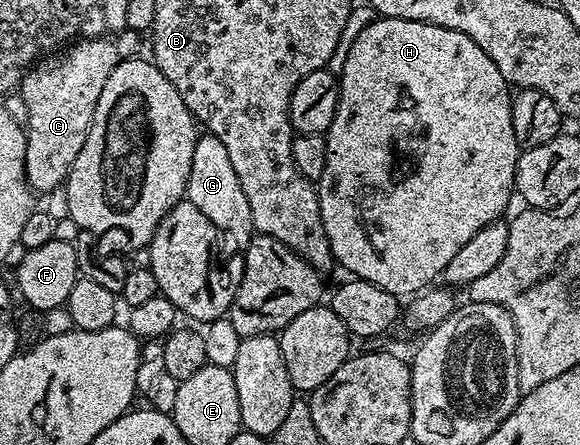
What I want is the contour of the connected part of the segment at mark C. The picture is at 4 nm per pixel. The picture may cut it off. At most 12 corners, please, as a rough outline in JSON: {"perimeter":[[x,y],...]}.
{"perimeter":[[141,34],[80,39],[25,73],[26,175],[67,182],[110,71]]}

